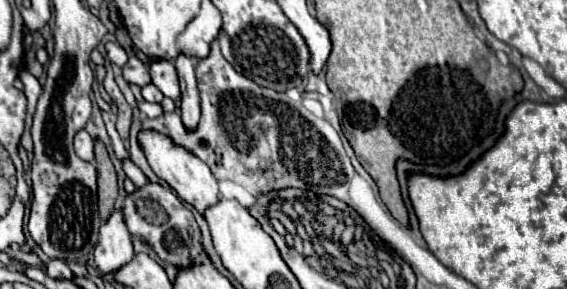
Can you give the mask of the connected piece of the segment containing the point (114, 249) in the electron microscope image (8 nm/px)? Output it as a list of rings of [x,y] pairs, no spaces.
[[[115,207],[109,219],[99,229],[99,243],[95,247],[95,263],[101,273],[113,273],[133,259],[131,233],[127,231],[123,209]]]

